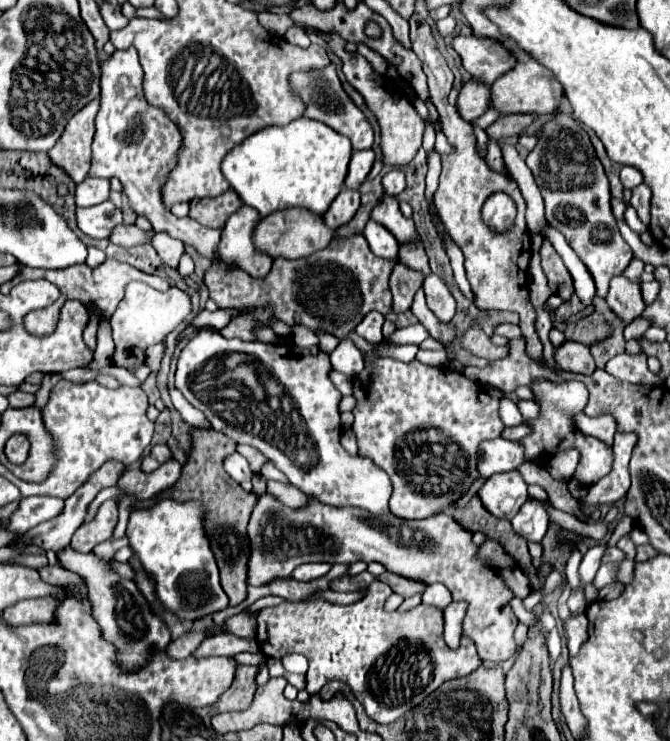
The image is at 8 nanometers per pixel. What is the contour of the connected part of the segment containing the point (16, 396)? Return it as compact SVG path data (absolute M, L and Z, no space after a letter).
M14 391L14 393L8 395L8 401L10 401L10 407L28 407L28 405L34 405L34 395Z

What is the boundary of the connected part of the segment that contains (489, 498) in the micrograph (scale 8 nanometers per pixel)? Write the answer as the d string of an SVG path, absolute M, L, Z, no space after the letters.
M506 471L496 473L486 479L482 489L478 491L478 497L482 505L498 519L512 519L518 509L526 503L526 483L520 477L518 471Z

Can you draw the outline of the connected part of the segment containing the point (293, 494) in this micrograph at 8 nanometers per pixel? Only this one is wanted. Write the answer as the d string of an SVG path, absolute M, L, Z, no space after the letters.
M268 481L268 493L290 509L300 509L308 501L306 495L302 495L302 491L298 491L294 485L284 485L278 481Z

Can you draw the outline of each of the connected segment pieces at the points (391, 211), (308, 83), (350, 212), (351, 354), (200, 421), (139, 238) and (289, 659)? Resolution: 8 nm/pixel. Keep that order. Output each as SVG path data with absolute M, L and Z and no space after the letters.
M384 195L382 203L378 207L374 207L372 219L378 221L380 225L384 225L396 237L396 241L400 241L400 243L408 243L408 241L418 241L420 239L414 223L400 213L398 201L394 197L390 197L390 195Z
M328 65L324 71L316 71L316 73L294 73L294 75L290 75L290 83L300 93L302 101L306 103L304 117L312 117L316 121L322 121L328 127L332 127L336 133L342 133L344 137L348 137L352 141L354 151L362 151L362 149L372 147L374 131L372 131L368 119L364 117L364 113L344 93L334 65Z
M344 187L338 193L338 197L330 203L328 211L322 215L322 221L324 221L326 227L336 231L338 227L346 225L354 217L358 207L360 207L360 193L358 191L350 191L350 189Z
M342 339L340 345L330 353L330 363L332 369L354 379L364 371L364 359L362 359L362 351L350 341L350 339Z
M170 383L168 385L168 389L170 389L170 397L172 397L172 403L174 403L174 407L178 409L178 413L182 415L182 419L188 423L188 425L202 425L202 427L210 427L210 423L206 423L206 417L198 411L198 409L194 409L184 397L182 397L182 393L174 387L174 383Z
M116 225L114 229L112 229L112 233L110 233L110 241L112 243L116 243L116 245L122 245L122 247L134 247L134 245L140 245L140 243L146 243L146 241L150 241L150 235L152 235L154 231L150 231L150 233L144 233L144 231L140 231L136 225Z
M286 655L282 657L282 665L288 673L300 673L300 675L304 675L308 669L308 661L304 655Z

